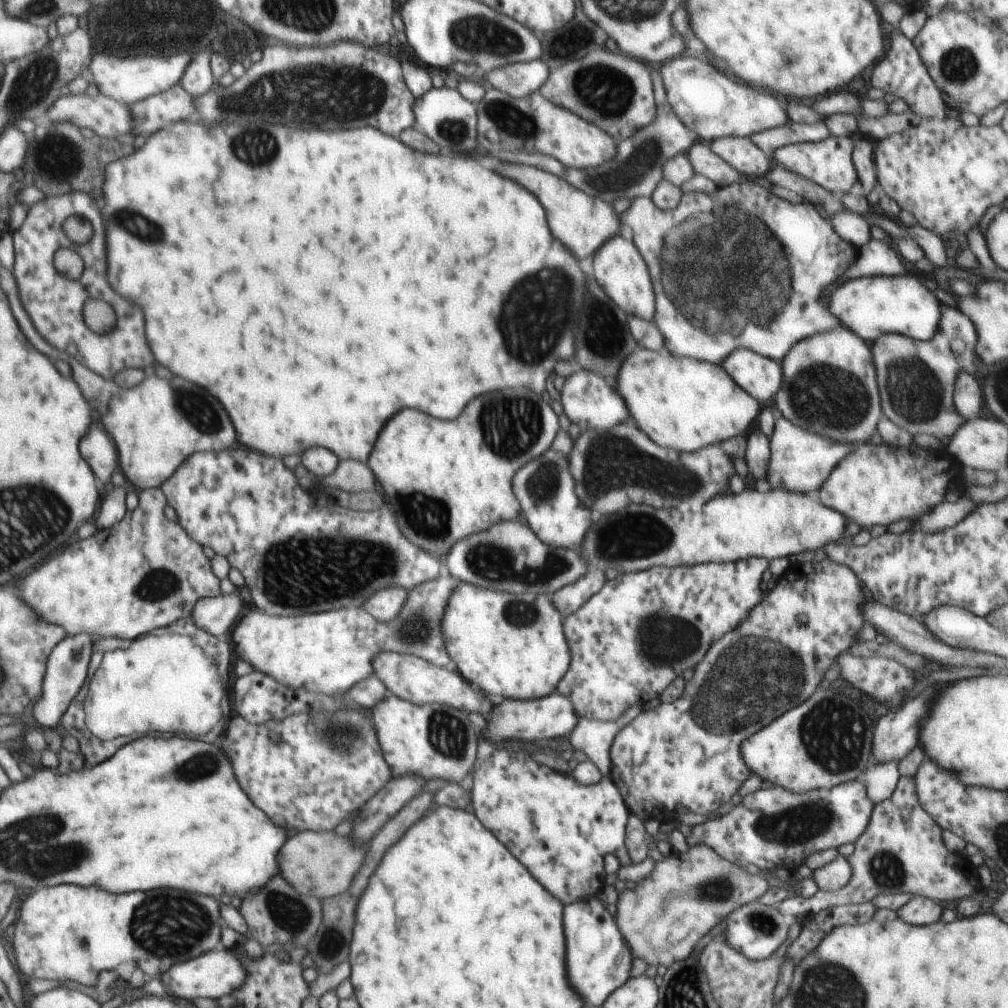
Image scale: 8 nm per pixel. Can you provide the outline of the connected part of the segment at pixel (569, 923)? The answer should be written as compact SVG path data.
M598 895L578 900L564 908L564 935L566 944L566 976L572 990L586 1005L601 1006L630 978L632 948L616 926L616 920L604 907Z

